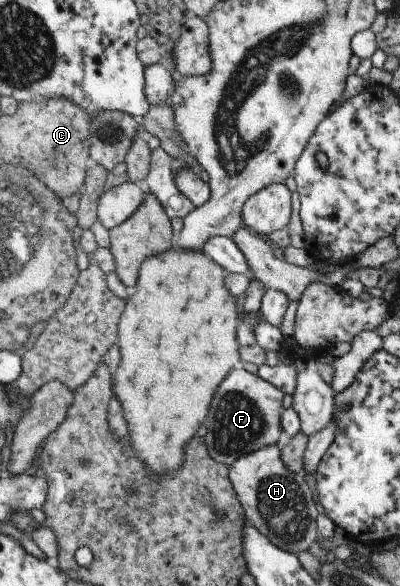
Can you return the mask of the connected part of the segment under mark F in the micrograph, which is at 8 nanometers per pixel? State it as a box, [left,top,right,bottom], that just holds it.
[205,367,284,466]

